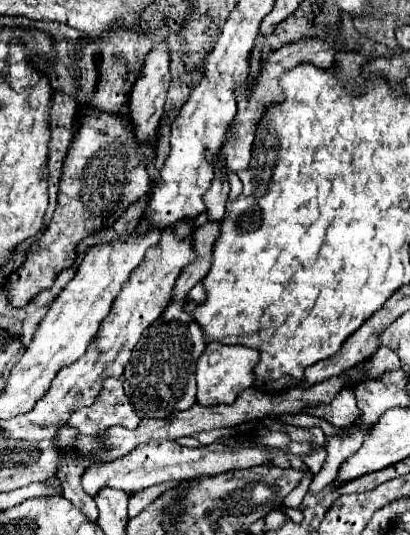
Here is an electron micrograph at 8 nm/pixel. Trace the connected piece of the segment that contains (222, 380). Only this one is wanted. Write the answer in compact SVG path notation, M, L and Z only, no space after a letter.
M209 342L207 350L199 358L197 364L197 404L213 406L213 404L231 404L237 394L253 384L253 368L257 362L257 350L249 350L245 346L225 346L219 342Z

